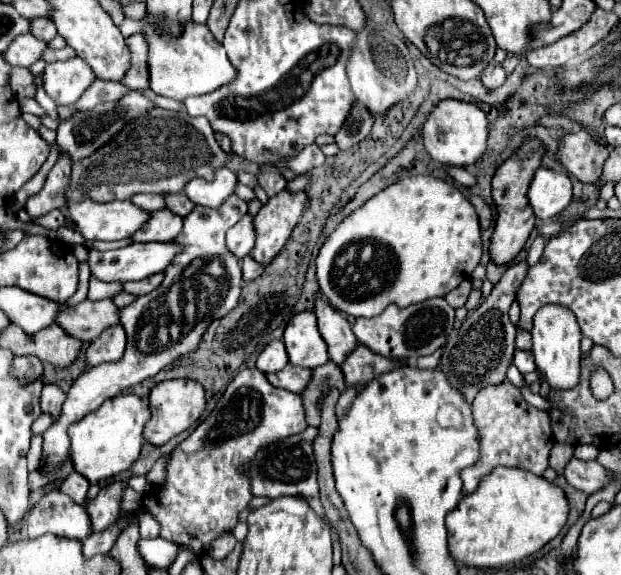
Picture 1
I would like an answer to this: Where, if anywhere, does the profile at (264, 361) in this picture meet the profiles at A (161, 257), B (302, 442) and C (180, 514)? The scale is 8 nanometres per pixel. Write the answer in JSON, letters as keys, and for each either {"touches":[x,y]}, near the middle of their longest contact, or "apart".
{"A":"apart","B":"apart","C":{"touches":[259,370]}}

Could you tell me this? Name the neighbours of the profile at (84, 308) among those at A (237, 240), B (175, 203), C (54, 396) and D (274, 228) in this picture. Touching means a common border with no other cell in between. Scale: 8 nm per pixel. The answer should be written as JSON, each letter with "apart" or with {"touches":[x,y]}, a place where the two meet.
{"A":"apart","B":"apart","C":"apart","D":"apart"}

